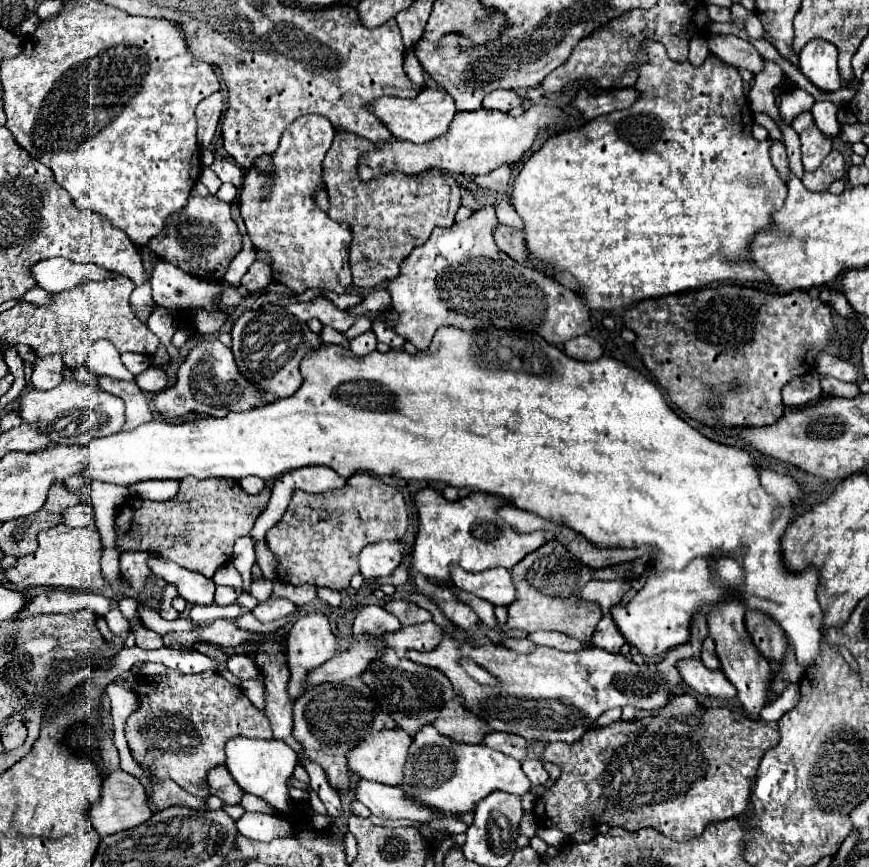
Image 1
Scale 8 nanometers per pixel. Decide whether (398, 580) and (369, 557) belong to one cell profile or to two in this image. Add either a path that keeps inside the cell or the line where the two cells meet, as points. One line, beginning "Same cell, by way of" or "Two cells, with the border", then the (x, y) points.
Two cells, with the border (372, 579), (386, 577), (390, 576), (390, 574), (393, 574), (394, 570), (396, 570), (396, 568), (402, 563), (403, 558), (405, 556)

